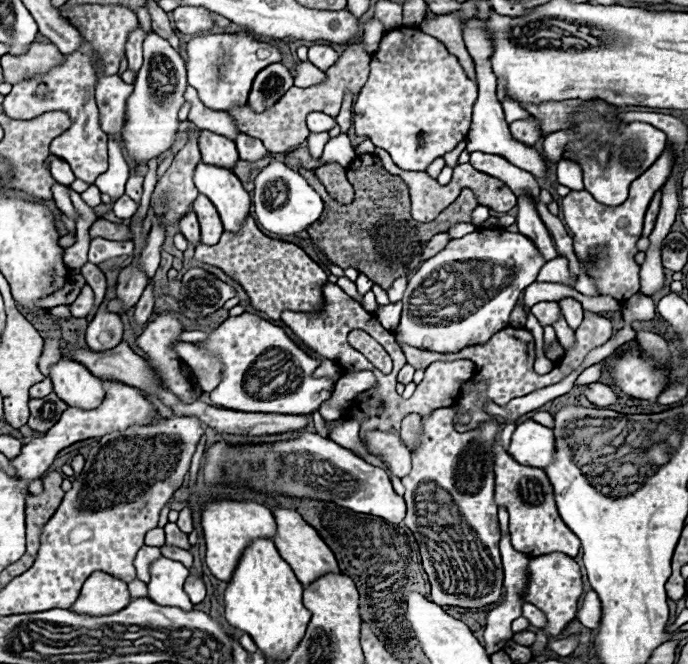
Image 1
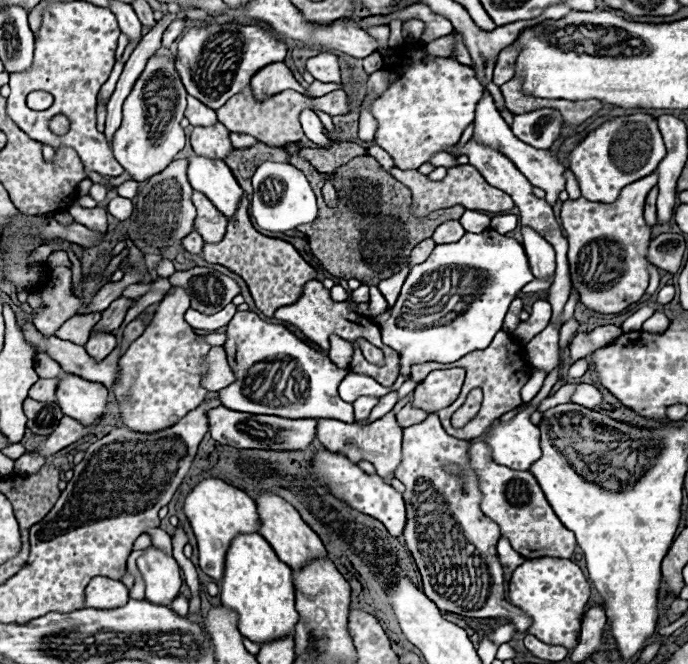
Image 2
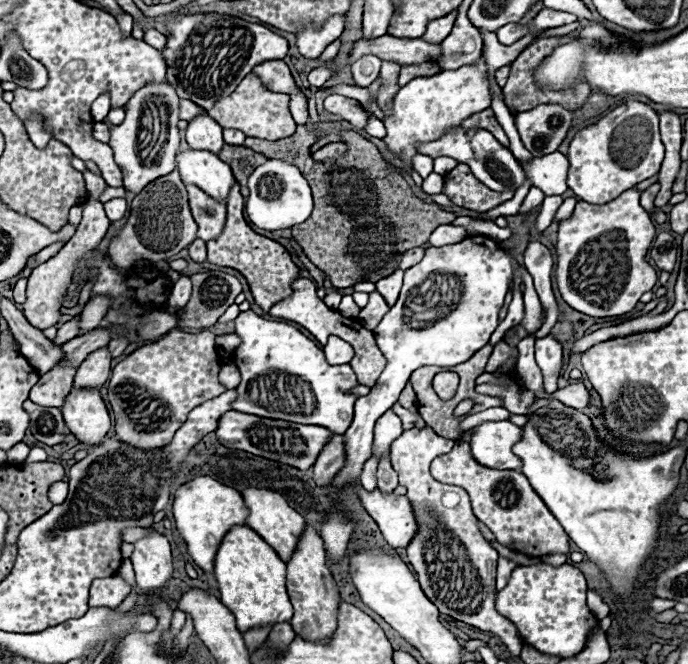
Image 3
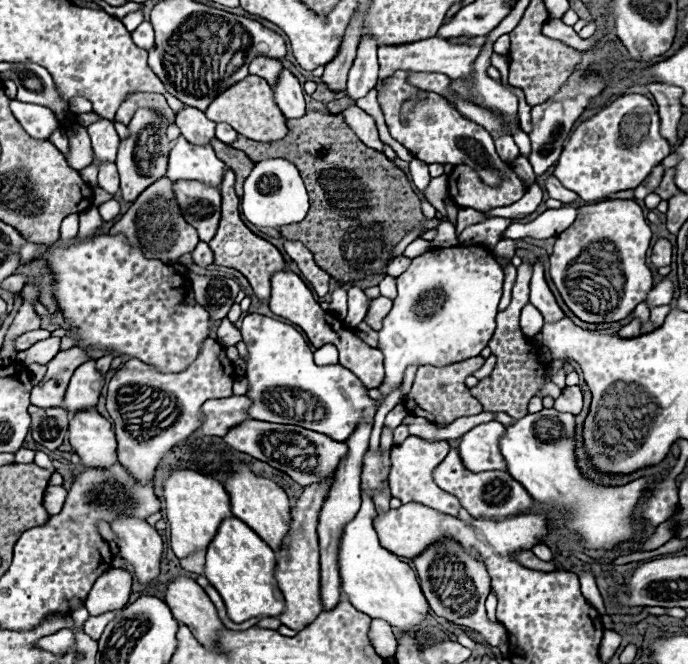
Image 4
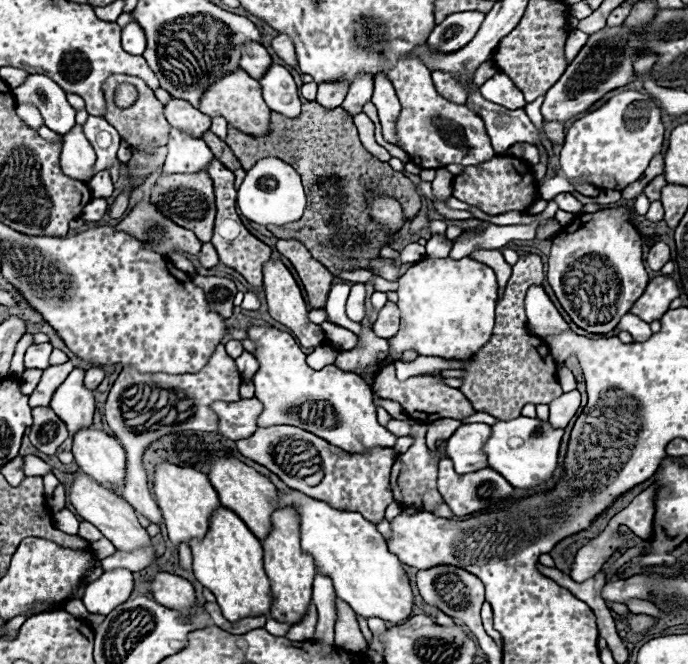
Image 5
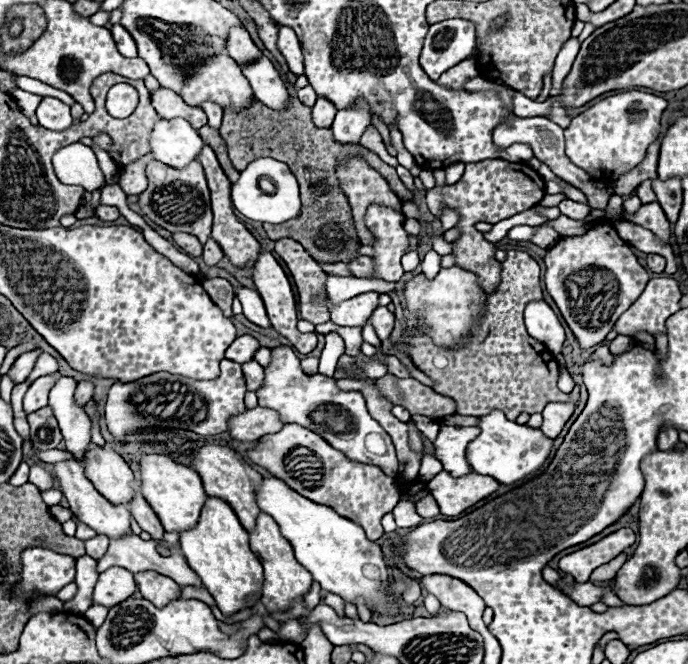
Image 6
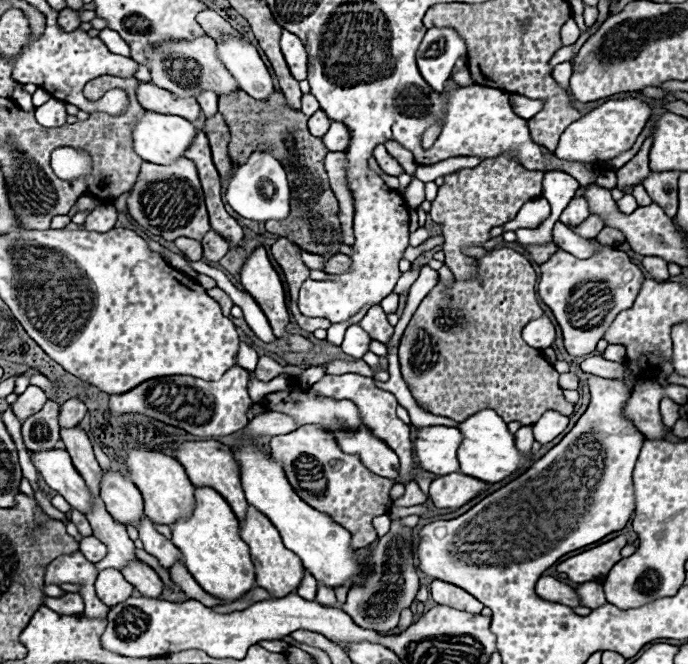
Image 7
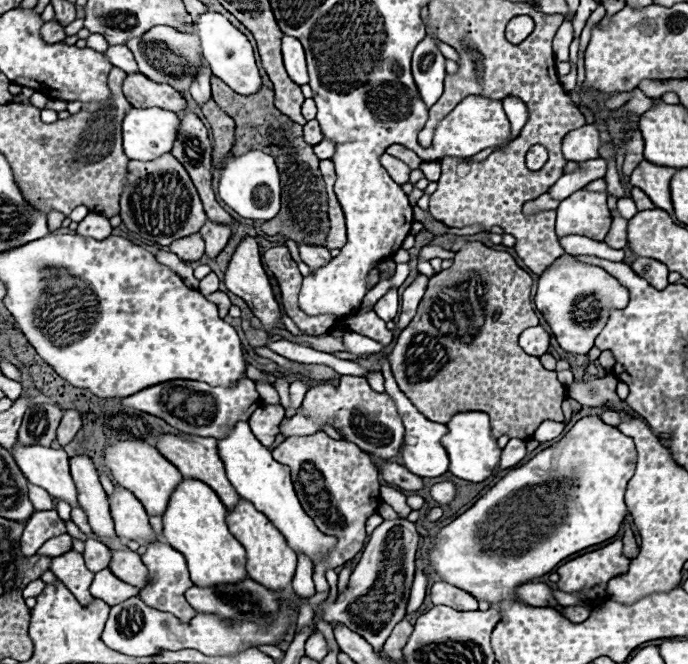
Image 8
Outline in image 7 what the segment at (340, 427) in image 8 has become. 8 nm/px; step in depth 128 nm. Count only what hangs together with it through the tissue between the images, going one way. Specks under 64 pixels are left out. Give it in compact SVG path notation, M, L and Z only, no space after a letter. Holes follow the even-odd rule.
M326 374L322 376L314 386L312 386L314 394L318 398L334 398L334 400L346 400L350 398L360 416L362 416L362 422L364 426L376 436L376 438L382 438L382 442L386 442L400 458L400 466L404 470L408 470L408 480L412 480L412 470L416 468L414 466L414 454L412 454L412 440L410 440L410 426L406 426L398 416L396 416L396 398L394 394L386 392L386 390L380 390L376 388L374 380L372 378L366 378L366 376L360 376L360 374L342 374L342 376L332 376L332 374ZM264 412L250 420L250 424L244 428L244 432L250 438L256 436L278 436L278 434L290 434L290 430L298 428L294 418L282 412Z

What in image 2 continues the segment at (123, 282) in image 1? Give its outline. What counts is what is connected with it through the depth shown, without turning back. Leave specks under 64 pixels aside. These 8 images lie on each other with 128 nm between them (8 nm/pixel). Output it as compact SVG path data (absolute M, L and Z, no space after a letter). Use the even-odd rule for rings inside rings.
M116 298L108 308L106 312L102 312L102 320L92 328L92 334L96 332L114 332L120 328L124 316L126 316L126 310L130 306L130 298Z

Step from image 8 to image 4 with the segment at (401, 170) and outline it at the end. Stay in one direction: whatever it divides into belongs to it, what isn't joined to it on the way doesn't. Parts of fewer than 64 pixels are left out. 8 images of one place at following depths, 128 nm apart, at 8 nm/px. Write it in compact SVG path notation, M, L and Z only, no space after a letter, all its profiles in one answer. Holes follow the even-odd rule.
M348 106L344 112L344 120L346 124L356 132L356 136L368 146L374 148L378 152L384 152L384 144L378 138L378 130L374 124L374 118L368 116L364 110L360 110L358 106Z

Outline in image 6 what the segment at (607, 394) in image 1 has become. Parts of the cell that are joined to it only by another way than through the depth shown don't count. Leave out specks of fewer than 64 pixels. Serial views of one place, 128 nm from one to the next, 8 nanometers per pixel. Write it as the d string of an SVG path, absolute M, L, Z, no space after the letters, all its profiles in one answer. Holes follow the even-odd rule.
M575 384L572 391L572 398L574 398L572 404L550 402L550 404L542 410L542 418L544 418L544 420L542 420L540 430L542 430L548 438L556 438L556 436L562 432L564 424L568 422L568 418L572 416L572 412L574 412L574 408L576 408L576 404L580 398L580 387L577 384Z

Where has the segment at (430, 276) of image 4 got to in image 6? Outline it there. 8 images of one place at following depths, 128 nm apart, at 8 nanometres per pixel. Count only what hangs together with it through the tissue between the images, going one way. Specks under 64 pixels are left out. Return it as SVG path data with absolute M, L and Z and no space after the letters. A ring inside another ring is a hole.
M452 266L452 268L441 268L438 276L430 282L422 274L414 276L410 282L406 282L404 296L408 310L416 318L422 316L424 332L434 340L434 344L452 348L460 340L468 338L472 322L478 320L482 314L482 306L484 306L482 302L486 298L486 292L476 284L474 274L458 266Z

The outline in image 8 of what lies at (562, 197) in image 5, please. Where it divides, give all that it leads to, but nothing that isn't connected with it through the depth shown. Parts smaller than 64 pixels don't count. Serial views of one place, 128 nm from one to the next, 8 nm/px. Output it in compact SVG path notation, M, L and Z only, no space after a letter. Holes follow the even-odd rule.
M578 190L570 198L560 202L558 218L556 218L556 234L570 236L580 234L592 238L596 242L604 242L610 232L610 210L606 206L604 192Z

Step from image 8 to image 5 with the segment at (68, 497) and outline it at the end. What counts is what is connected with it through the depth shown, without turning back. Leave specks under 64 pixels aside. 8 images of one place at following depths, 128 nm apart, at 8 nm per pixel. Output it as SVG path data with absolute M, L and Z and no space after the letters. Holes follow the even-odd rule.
M74 472L74 480L70 486L70 502L76 508L78 516L82 516L86 522L94 524L118 550L134 550L138 546L150 544L150 536L140 526L134 508L118 494L102 488L98 482L94 482L84 472Z

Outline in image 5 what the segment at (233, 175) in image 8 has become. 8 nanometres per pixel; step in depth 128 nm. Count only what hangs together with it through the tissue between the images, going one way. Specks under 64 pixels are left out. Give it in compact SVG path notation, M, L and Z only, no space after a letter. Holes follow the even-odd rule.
M262 158L246 172L246 178L244 178L242 186L238 188L236 206L240 208L242 216L246 216L248 220L252 220L256 224L284 226L284 224L290 224L290 222L296 222L302 218L304 208L306 208L306 196L304 196L302 184L300 184L300 176L290 164L282 162L280 158ZM262 178L272 178L278 182L278 186L272 190L264 188L264 186L260 186Z

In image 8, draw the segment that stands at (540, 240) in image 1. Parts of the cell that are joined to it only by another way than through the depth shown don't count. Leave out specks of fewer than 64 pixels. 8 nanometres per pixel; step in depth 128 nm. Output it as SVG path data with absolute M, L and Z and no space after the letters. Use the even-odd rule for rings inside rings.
M532 326L520 334L520 346L526 350L526 354L542 356L550 346L550 336L542 326Z

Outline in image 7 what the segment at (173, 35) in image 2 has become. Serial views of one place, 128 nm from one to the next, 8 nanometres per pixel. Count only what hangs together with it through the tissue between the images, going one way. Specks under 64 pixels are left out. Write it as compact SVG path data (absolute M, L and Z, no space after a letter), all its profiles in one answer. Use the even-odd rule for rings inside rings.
M104 28L104 30L100 30L98 38L102 38L102 42L106 42L106 48L108 48L110 52L122 54L122 56L130 56L130 48L128 48L126 42L118 36L118 32Z

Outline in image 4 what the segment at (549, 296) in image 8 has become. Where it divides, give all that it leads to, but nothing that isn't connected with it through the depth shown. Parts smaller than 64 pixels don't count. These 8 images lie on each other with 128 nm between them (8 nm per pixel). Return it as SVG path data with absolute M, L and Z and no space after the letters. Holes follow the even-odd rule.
M604 200L592 206L578 208L576 222L558 234L552 260L552 282L556 284L566 306L584 322L602 324L602 322L618 322L626 318L650 292L652 288L652 272L646 266L646 250L650 246L650 226L642 214L642 208L634 200Z

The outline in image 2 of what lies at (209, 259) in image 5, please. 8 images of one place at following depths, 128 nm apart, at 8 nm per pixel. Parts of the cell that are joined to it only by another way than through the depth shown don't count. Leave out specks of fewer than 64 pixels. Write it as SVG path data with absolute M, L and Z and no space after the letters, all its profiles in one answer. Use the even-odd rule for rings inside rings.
M190 232L184 240L182 240L182 246L186 248L186 252L190 254L202 254L202 246L204 246L204 240L200 234L196 232Z

